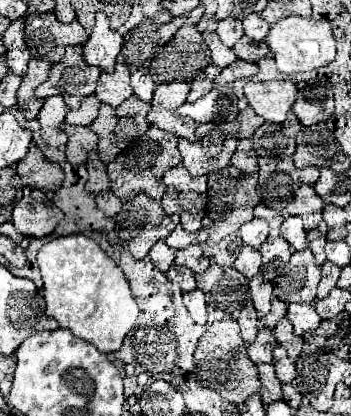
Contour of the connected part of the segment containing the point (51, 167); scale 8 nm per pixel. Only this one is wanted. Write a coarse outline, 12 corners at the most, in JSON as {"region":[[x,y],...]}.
{"region":[[27,121],[33,143],[17,163],[17,175],[29,189],[53,193],[63,183],[59,163],[45,157],[41,125]]}

